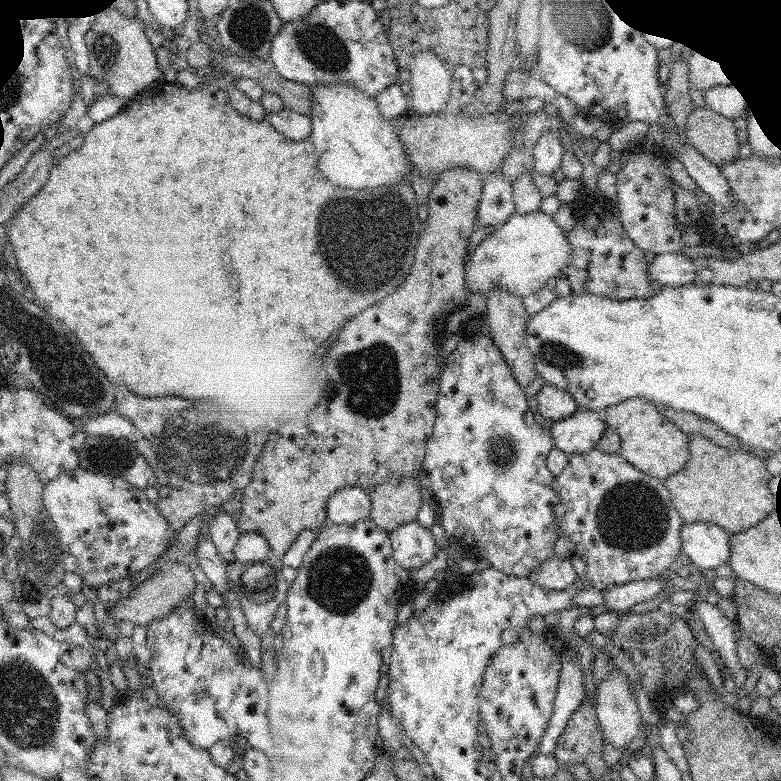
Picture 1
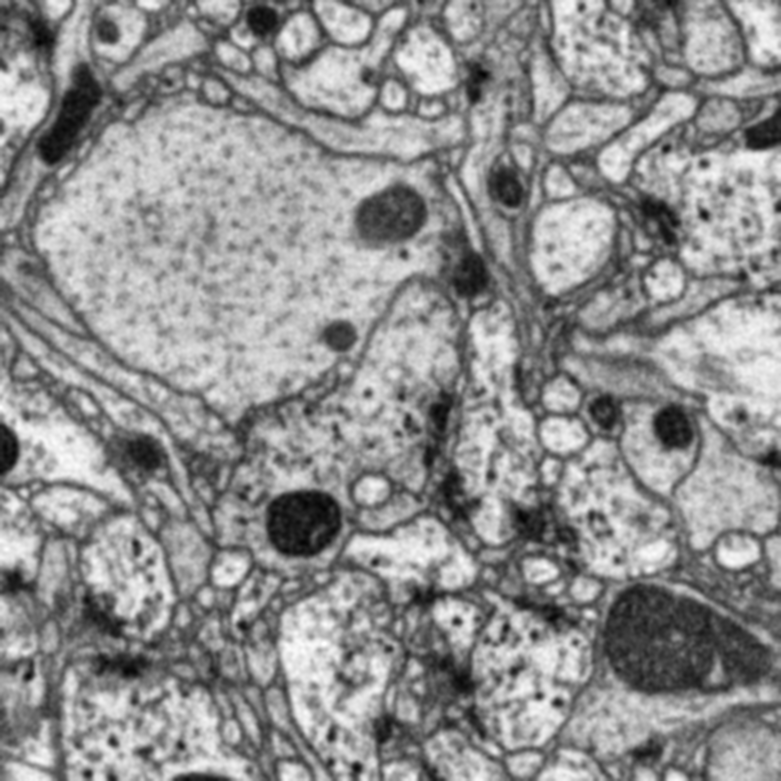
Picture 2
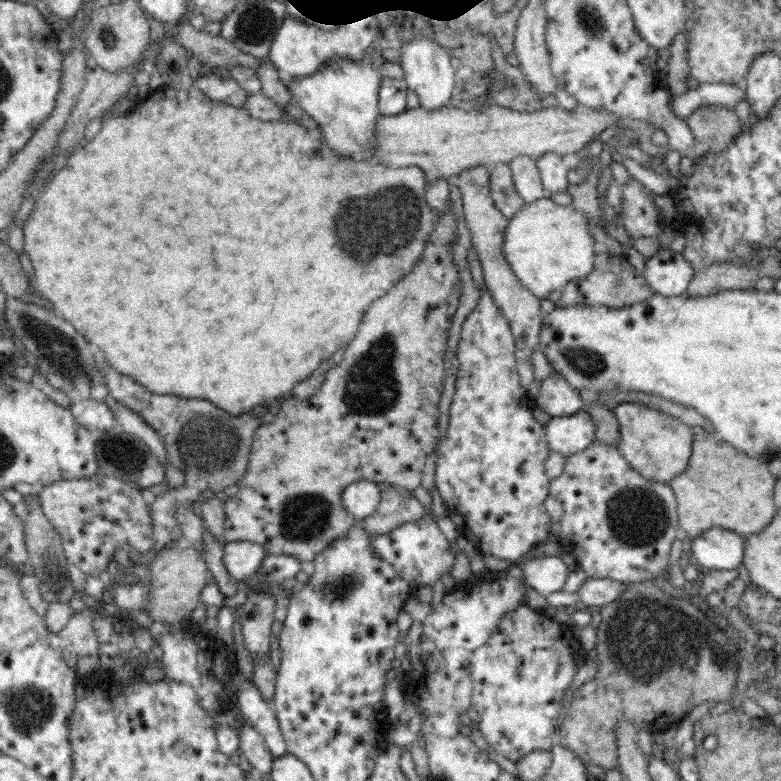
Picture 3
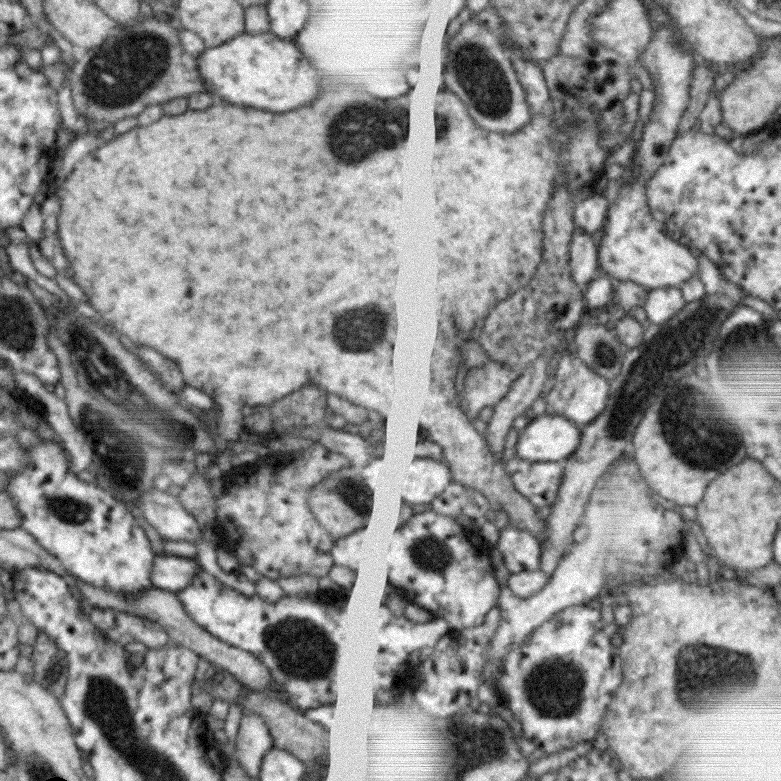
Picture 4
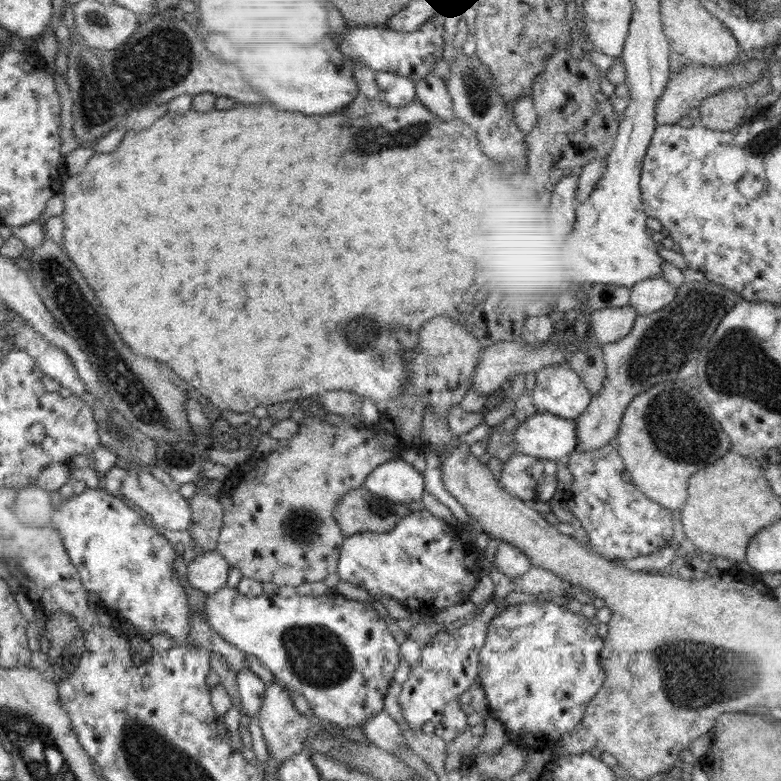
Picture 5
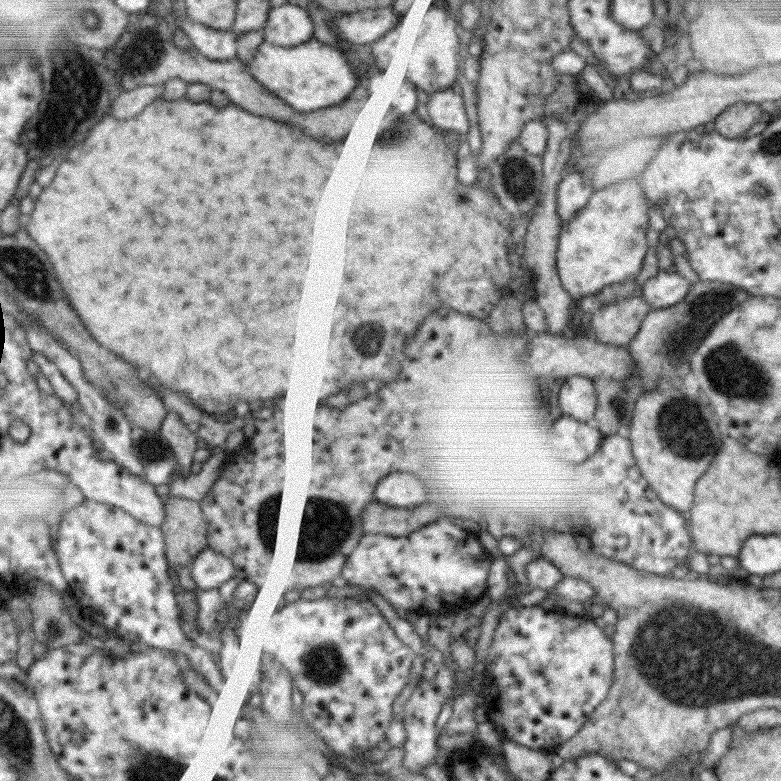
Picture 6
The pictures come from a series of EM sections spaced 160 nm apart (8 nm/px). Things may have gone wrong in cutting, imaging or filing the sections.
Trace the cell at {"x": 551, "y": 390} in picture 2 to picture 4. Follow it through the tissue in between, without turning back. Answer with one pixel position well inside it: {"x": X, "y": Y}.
{"x": 579, "y": 394}

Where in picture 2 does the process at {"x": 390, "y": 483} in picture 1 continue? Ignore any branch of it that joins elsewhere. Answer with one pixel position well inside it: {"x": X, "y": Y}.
{"x": 399, "y": 510}

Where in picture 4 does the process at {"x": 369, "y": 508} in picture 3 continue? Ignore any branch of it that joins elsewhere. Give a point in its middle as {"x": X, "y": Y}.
{"x": 419, "y": 482}

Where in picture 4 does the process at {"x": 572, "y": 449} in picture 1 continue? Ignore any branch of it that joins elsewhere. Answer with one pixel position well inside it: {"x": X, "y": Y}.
{"x": 548, "y": 438}

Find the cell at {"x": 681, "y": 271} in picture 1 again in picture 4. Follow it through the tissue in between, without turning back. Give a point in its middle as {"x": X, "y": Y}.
{"x": 661, "y": 305}

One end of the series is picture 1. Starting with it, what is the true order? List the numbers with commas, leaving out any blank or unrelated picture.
1, 3, 2, 6, 5, 4

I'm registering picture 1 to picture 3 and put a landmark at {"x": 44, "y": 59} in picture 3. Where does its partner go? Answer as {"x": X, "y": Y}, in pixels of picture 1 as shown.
{"x": 44, "y": 59}

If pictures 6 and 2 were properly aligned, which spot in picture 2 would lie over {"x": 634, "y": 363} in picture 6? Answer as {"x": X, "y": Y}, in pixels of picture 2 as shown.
{"x": 624, "y": 360}

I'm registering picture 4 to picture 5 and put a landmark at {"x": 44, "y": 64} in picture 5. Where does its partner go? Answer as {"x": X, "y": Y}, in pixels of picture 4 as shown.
{"x": 26, "y": 62}

